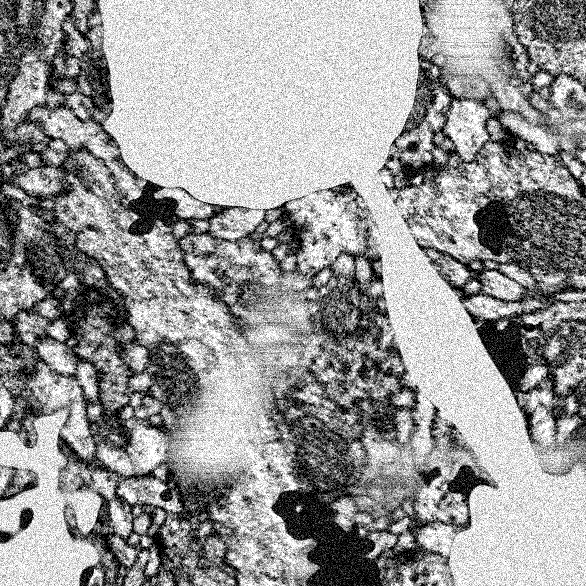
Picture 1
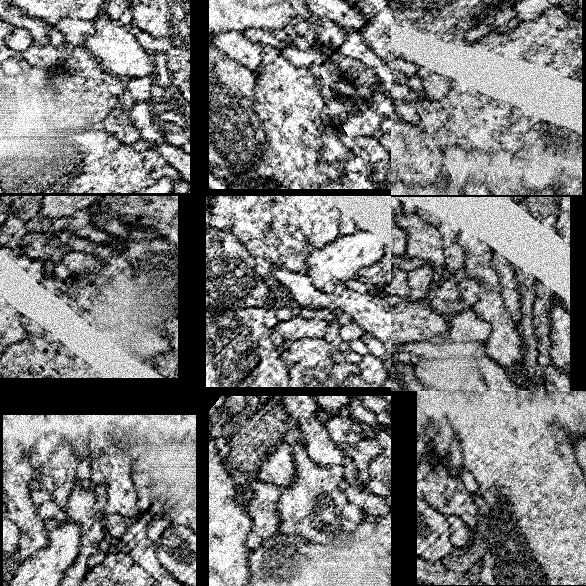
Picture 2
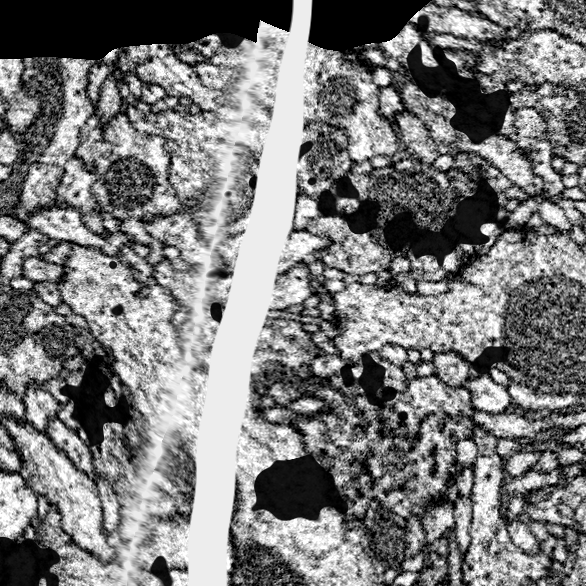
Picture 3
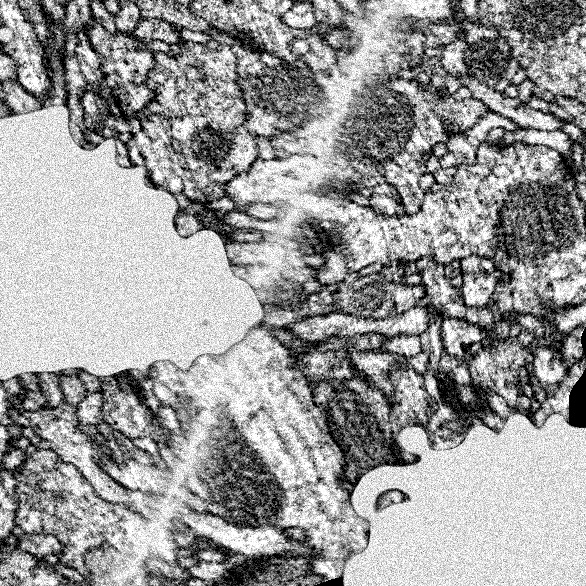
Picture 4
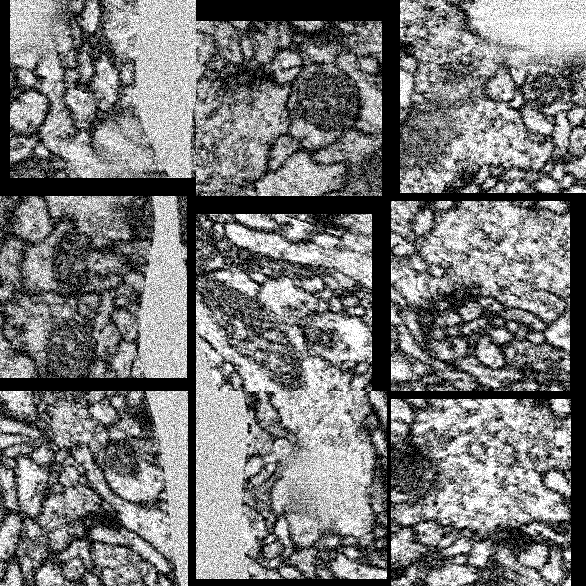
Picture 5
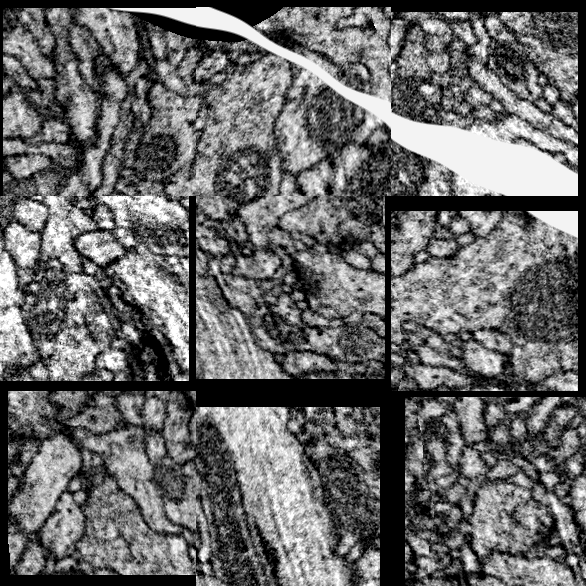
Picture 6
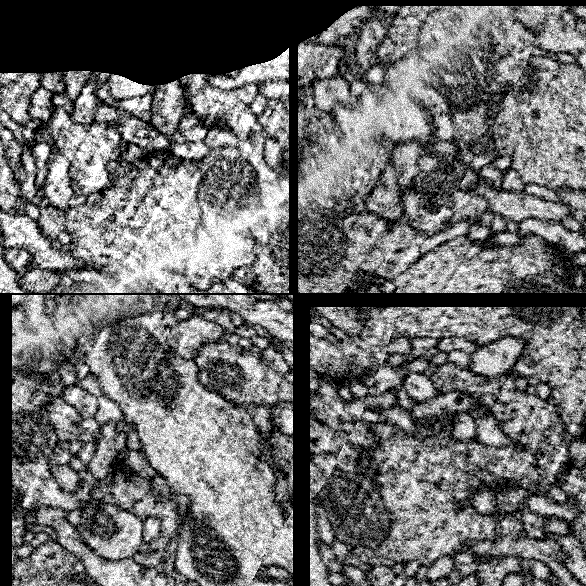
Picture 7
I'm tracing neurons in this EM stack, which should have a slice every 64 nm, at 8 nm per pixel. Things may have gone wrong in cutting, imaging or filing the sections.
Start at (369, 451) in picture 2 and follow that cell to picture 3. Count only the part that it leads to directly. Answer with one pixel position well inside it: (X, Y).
(57, 256)

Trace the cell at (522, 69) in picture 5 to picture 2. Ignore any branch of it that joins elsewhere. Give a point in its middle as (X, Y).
(141, 88)

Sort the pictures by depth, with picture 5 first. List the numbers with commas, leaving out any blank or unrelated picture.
5, 7, 2, 4, 6, 1, 3

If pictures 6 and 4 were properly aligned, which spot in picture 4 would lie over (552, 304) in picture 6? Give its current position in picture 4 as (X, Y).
(528, 223)

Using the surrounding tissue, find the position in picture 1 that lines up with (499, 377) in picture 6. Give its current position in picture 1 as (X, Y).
(530, 301)

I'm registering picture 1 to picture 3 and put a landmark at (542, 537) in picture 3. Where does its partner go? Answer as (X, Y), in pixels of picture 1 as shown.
(561, 422)

